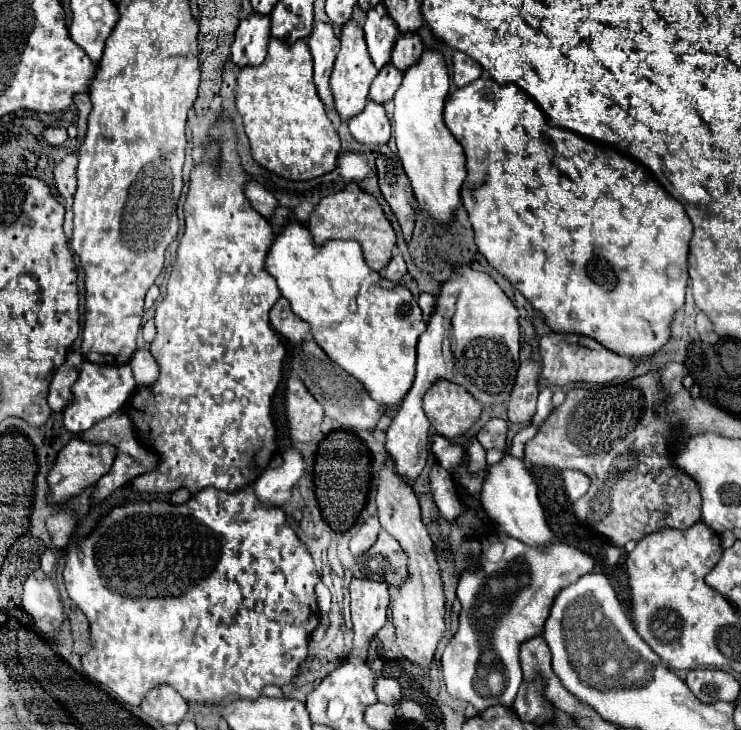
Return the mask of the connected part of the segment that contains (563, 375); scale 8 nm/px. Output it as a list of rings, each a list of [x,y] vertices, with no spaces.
[[[548,333],[540,339],[540,353],[542,353],[542,377],[552,385],[568,385],[568,383],[606,383],[616,377],[626,377],[634,367],[636,361],[626,355],[618,355],[608,351],[606,347],[598,345],[596,341],[586,341],[584,337],[572,333]]]

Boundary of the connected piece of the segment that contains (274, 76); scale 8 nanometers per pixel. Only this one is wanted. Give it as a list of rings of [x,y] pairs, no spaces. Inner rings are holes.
[[[270,39],[264,63],[260,67],[240,69],[236,109],[244,121],[252,157],[272,173],[292,181],[308,181],[336,167],[340,139],[316,93],[312,55],[304,39],[292,47],[284,47],[280,41]]]

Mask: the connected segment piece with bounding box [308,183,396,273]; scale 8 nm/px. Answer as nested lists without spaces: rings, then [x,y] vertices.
[[[348,183],[342,193],[334,193],[324,197],[314,213],[308,219],[308,229],[316,243],[324,243],[326,239],[354,239],[364,249],[364,259],[374,271],[382,271],[392,259],[392,249],[396,247],[396,233],[388,217],[384,215],[376,197],[366,193],[358,183]]]

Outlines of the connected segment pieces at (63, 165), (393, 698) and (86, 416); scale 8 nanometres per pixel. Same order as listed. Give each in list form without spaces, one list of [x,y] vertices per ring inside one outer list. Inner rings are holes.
[[[72,153],[64,157],[56,169],[54,169],[55,186],[58,187],[60,195],[70,203],[77,188],[76,169],[78,165],[78,155]]]
[[[380,677],[376,683],[376,693],[378,693],[378,701],[394,705],[402,697],[402,685],[394,677]]]
[[[84,361],[78,381],[72,385],[72,403],[64,407],[64,427],[72,433],[82,433],[94,427],[96,422],[116,413],[124,405],[124,401],[130,397],[134,387],[136,387],[136,381],[129,363],[98,365],[98,363]]]

